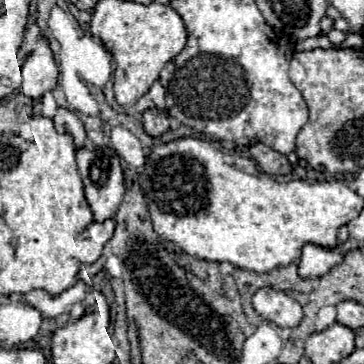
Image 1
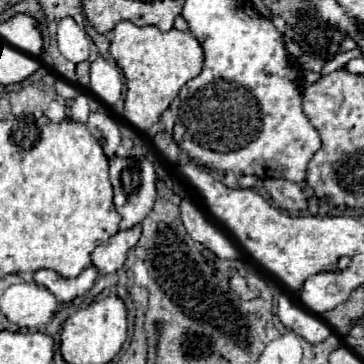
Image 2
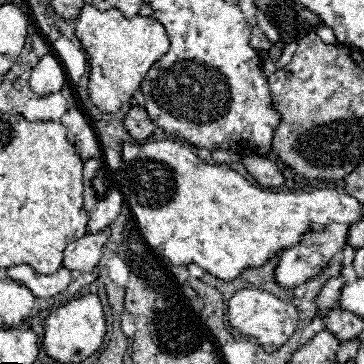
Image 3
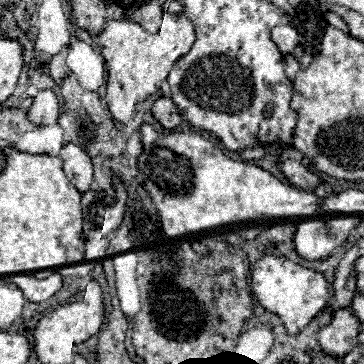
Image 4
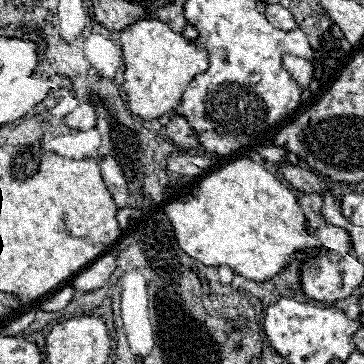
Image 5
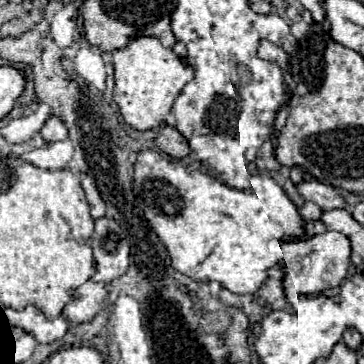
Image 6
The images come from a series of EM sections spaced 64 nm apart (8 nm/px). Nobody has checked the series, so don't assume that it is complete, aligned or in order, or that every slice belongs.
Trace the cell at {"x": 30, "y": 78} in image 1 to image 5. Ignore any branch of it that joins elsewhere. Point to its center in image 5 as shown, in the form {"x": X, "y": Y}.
{"x": 84, "y": 118}

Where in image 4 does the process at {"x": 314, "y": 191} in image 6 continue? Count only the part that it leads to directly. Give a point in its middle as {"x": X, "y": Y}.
{"x": 301, "y": 178}

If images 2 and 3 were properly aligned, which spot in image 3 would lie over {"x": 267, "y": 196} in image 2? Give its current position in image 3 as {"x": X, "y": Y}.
{"x": 240, "y": 171}

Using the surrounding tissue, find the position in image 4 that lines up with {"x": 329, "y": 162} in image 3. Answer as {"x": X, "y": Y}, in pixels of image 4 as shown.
{"x": 356, "y": 161}

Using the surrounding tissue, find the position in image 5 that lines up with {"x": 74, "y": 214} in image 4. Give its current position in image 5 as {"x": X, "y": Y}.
{"x": 110, "y": 224}

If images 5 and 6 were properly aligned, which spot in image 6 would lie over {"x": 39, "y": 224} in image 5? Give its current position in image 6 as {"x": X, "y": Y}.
{"x": 19, "y": 236}

